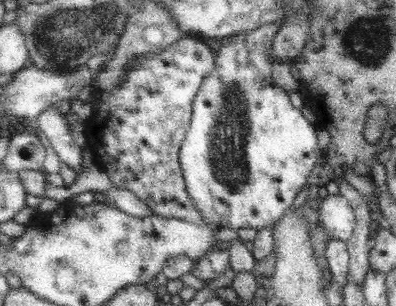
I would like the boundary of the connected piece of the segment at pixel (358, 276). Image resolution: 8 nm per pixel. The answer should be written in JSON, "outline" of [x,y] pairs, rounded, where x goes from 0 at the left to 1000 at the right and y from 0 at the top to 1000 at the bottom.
{"outline":[[[876,592],[851,595],[856,634],[869,641],[889,673],[896,703],[896,748],[884,781],[874,788],[881,824],[881,899],[884,915],[904,935],[917,935],[924,899],[934,876],[932,827],[937,804],[939,719],[929,690],[929,663],[909,627]]]}

